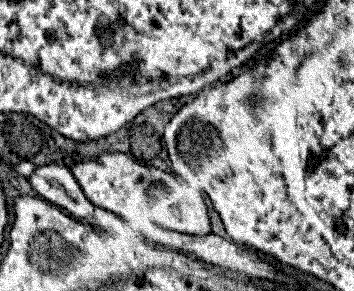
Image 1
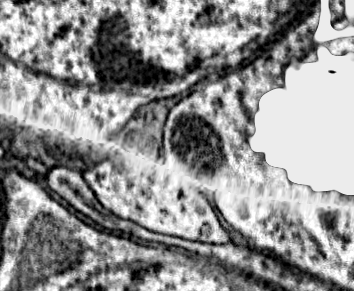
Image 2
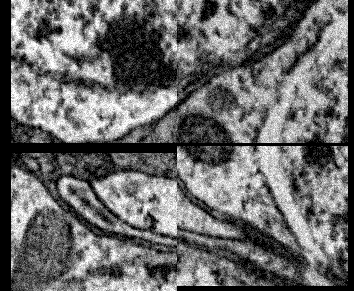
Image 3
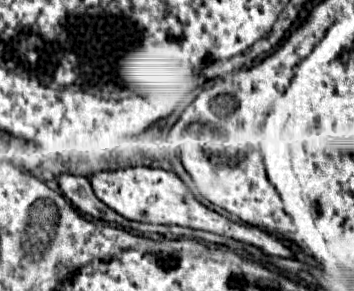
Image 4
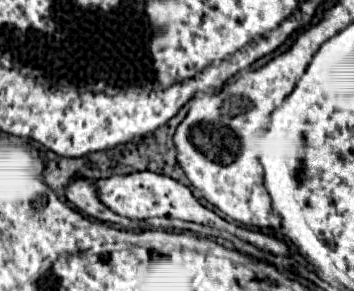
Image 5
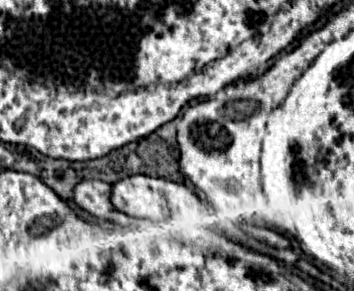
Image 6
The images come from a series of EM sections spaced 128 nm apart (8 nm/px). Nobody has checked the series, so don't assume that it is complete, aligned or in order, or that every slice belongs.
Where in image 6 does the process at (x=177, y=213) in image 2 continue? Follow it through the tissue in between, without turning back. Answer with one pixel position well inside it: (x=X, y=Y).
(x=140, y=195)

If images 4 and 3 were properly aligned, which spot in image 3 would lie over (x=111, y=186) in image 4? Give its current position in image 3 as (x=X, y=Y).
(x=116, y=193)

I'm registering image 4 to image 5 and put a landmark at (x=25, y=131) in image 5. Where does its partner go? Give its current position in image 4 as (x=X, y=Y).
(x=19, y=132)

